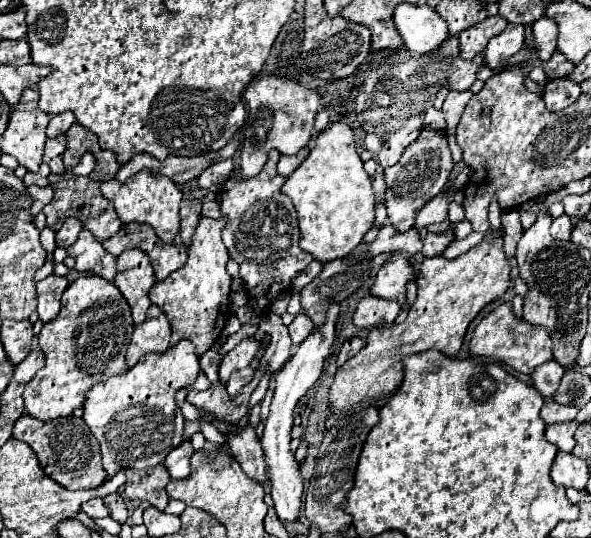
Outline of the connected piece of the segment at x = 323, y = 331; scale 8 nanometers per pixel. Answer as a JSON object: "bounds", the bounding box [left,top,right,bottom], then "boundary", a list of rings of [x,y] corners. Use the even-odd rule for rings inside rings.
{"bounds":[261,303,339,521],"boundary":[[[331,303],[327,313],[325,313],[325,323],[315,327],[311,335],[299,345],[297,353],[277,371],[275,375],[275,397],[271,403],[271,413],[265,421],[261,445],[263,453],[267,459],[267,477],[269,477],[269,487],[271,487],[271,497],[275,503],[275,511],[281,521],[295,521],[299,517],[299,507],[301,507],[301,493],[303,493],[303,477],[299,475],[299,465],[289,449],[291,443],[291,427],[293,427],[293,407],[297,401],[307,393],[307,389],[319,379],[325,359],[331,353],[331,345],[335,341],[335,323],[339,315],[339,303]]]}

